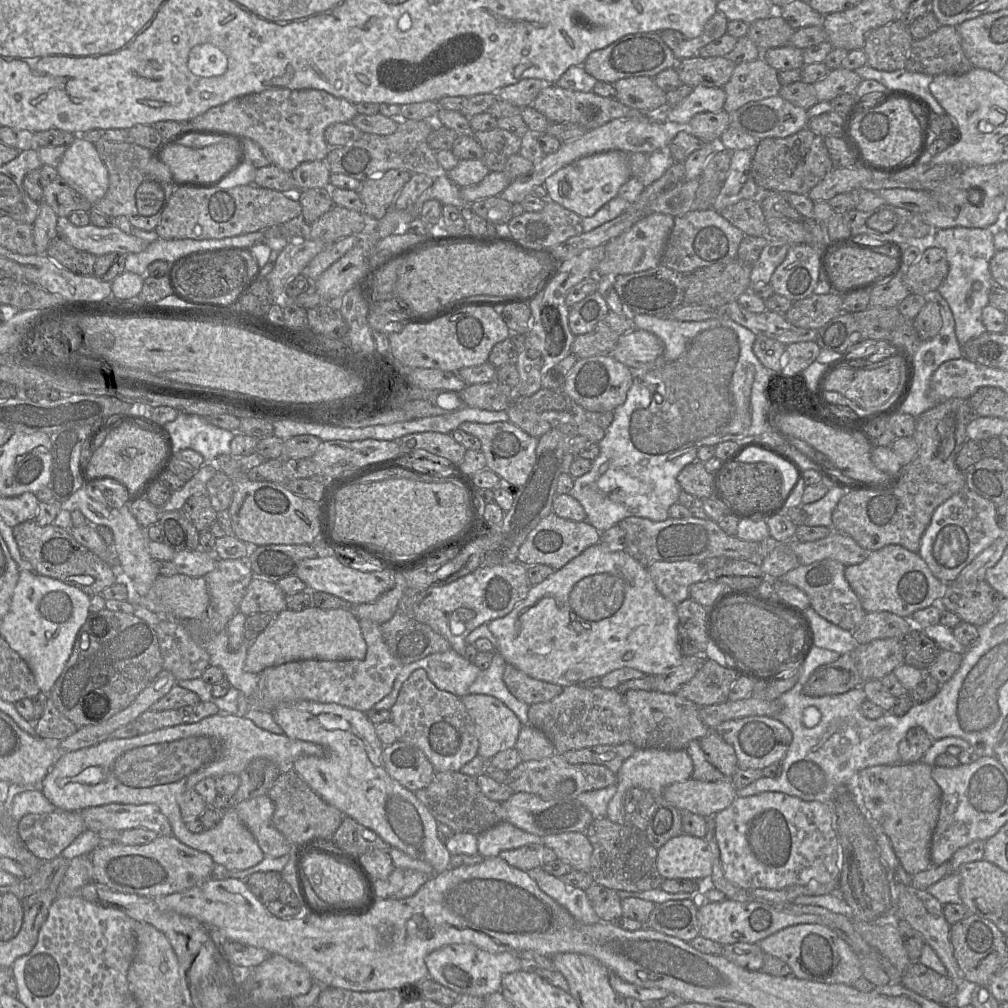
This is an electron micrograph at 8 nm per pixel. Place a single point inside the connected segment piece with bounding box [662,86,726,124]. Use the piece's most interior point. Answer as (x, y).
(702, 99)

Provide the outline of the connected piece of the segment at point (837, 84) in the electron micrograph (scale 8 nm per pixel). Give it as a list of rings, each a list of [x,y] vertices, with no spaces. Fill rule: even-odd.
[[[837,68],[830,70],[822,79],[813,84],[818,101],[832,101],[842,94],[853,94],[863,79],[853,70]]]

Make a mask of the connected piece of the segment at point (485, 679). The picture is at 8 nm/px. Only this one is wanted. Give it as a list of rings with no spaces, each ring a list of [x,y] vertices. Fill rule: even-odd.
[[[493,651],[493,658],[488,669],[481,671],[477,679],[467,690],[468,694],[485,694],[502,701],[519,718],[522,725],[528,724],[529,705],[514,697],[503,681],[506,661],[497,651]]]

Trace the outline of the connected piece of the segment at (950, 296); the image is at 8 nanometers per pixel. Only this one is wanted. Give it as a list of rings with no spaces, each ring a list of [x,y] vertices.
[[[962,226],[944,229],[932,227],[928,241],[921,243],[942,248],[946,252],[949,271],[937,290],[950,307],[955,334],[961,346],[987,331],[982,322],[982,310],[989,303],[989,293],[993,285],[990,260],[996,253],[994,229]]]

